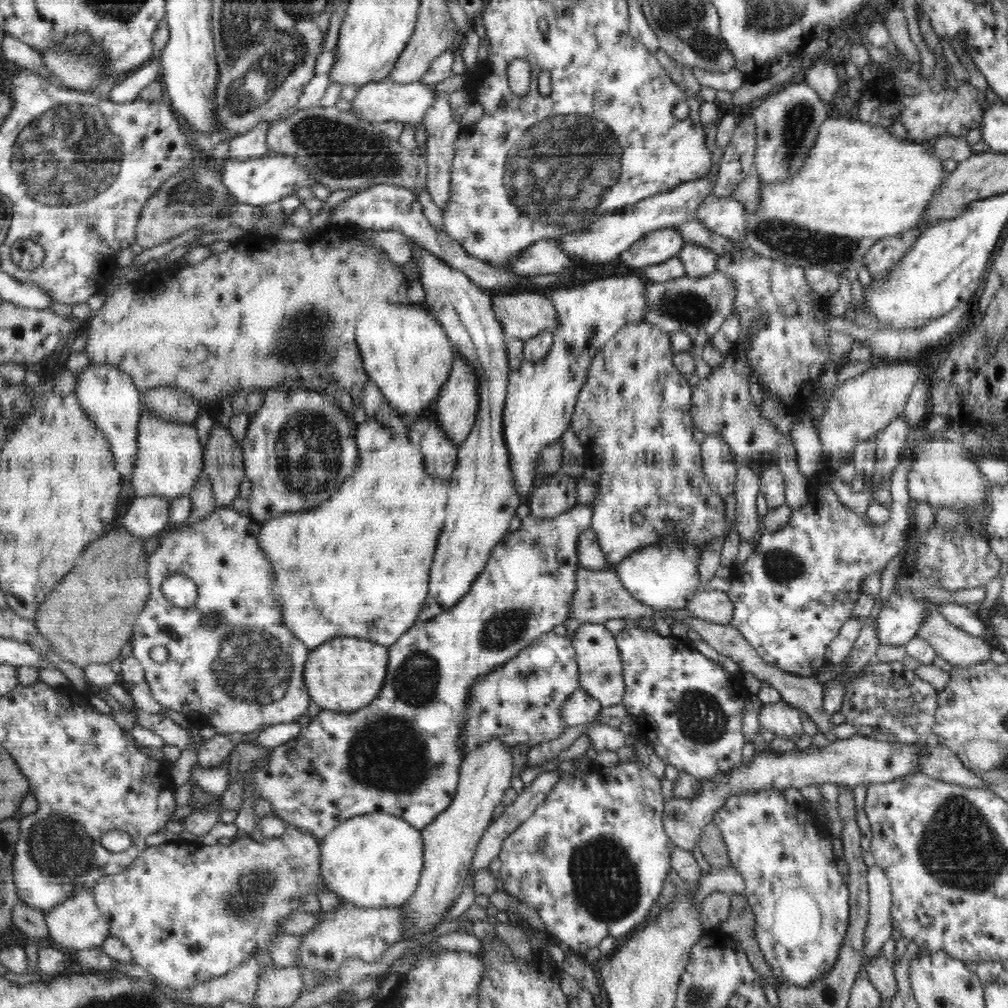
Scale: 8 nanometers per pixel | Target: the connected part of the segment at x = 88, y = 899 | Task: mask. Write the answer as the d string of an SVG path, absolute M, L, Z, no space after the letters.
M79 888L75 892L72 898L62 902L60 906L54 906L54 910L50 910L49 913L45 913L50 941L72 948L76 952L91 949L92 946L101 947L111 932L108 929L108 923L102 918L101 910L96 905L93 891L88 888Z

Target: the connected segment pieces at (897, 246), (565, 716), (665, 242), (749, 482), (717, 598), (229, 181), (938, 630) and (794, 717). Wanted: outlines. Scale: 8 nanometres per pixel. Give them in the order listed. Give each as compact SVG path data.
M908 230L897 236L882 238L872 245L866 256L862 258L862 265L867 266L872 279L882 280L895 267L895 264L915 245L914 241L921 230Z
M580 687L568 702L564 702L561 719L566 726L578 726L592 720L602 708L602 704L596 701L596 698L588 695Z
M671 227L660 229L639 238L632 246L620 253L620 260L631 269L652 266L676 256L684 246L682 233Z
M739 464L735 478L736 529L746 543L756 542L760 536L760 518L756 513L756 500L760 495L761 478L750 465Z
M706 586L693 594L685 608L696 618L717 624L731 624L734 614L734 603L728 593Z
M272 151L260 158L230 160L222 168L221 178L233 196L234 202L264 206L276 202L292 193L295 187L310 187L316 183L302 165L295 163L290 157L276 155Z
M932 607L923 620L916 637L926 640L936 655L953 667L968 668L976 662L990 660L990 645L948 622L936 607Z
M785 701L776 704L763 704L758 712L759 726L768 729L774 735L799 739L804 733L802 729L802 713L798 708L790 706Z

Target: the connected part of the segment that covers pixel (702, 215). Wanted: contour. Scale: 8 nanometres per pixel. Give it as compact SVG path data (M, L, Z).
M710 194L697 211L696 220L700 220L708 229L734 241L746 242L747 214L742 205L730 197Z

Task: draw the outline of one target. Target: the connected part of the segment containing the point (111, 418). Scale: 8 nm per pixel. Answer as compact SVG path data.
M90 364L78 374L74 395L78 397L80 407L106 435L115 458L115 469L121 474L122 479L132 478L134 460L138 452L138 443L136 443L138 424L143 411L142 394L133 383L132 377L112 365Z

